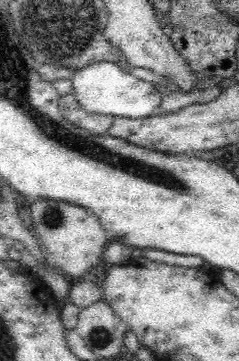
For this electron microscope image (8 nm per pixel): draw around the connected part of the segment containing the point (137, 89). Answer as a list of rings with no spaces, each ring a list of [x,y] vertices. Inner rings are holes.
[[[115,62],[90,63],[87,67],[74,71],[70,81],[81,108],[90,115],[144,119],[154,115],[163,99],[163,95],[154,87],[153,83],[137,79]]]

